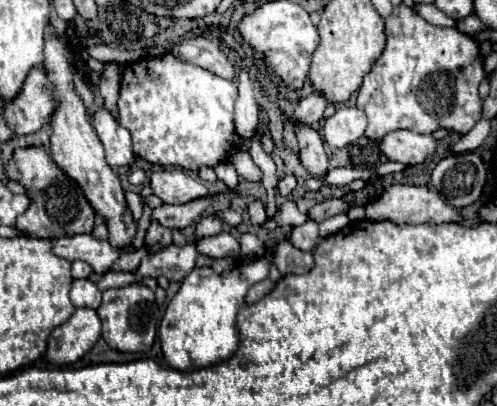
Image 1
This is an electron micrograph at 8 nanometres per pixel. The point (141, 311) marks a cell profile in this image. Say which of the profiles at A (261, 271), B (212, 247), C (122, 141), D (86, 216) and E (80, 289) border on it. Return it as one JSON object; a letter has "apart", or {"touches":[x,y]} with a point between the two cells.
{"A":{"touches":[158,322]},"B":"apart","C":"apart","D":"apart","E":{"touches":[100,302]}}

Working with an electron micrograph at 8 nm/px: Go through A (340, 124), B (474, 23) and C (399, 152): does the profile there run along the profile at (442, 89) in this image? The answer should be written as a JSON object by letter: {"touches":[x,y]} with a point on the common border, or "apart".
{"A":{"touches":[366,117]},"B":{"touches":[463,31]},"C":{"touches":[404,129]}}

